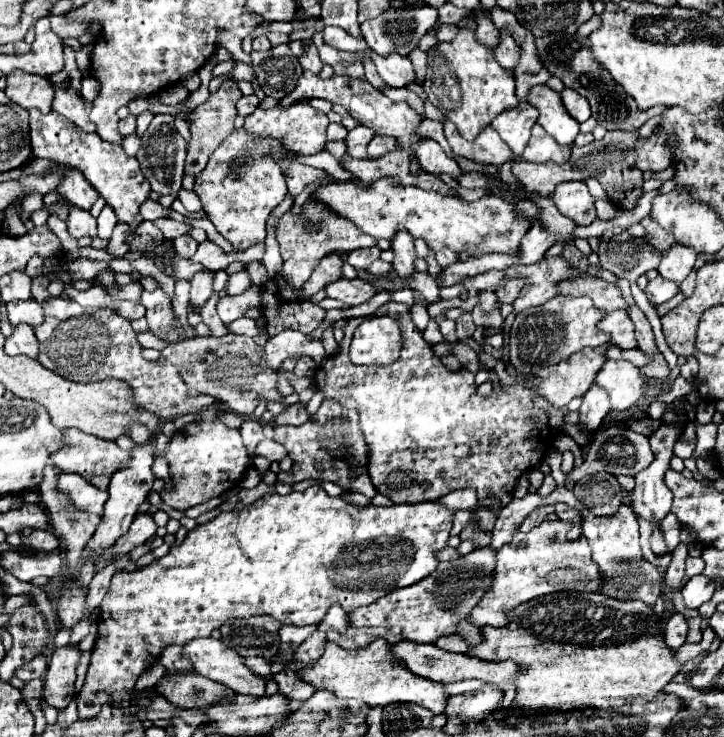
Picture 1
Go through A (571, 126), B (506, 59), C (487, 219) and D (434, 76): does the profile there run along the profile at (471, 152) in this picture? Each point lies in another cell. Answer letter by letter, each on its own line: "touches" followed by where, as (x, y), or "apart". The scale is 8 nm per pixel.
A: apart
B: apart
C: apart
D: touches (461, 134)

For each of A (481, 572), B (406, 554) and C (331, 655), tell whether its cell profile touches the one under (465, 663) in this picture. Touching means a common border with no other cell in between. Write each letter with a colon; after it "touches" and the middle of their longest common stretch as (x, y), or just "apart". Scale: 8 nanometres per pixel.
A: touches (418, 642)
B: apart
C: touches (409, 670)

